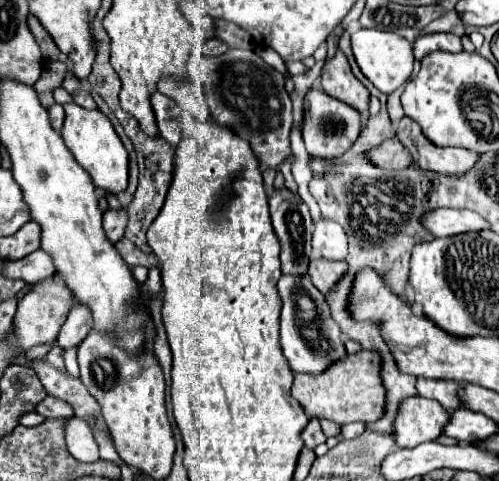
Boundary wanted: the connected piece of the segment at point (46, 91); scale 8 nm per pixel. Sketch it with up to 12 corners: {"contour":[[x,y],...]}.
{"contour":[[48,63],[34,83],[44,107],[54,103],[52,89],[68,73],[66,63]]}

